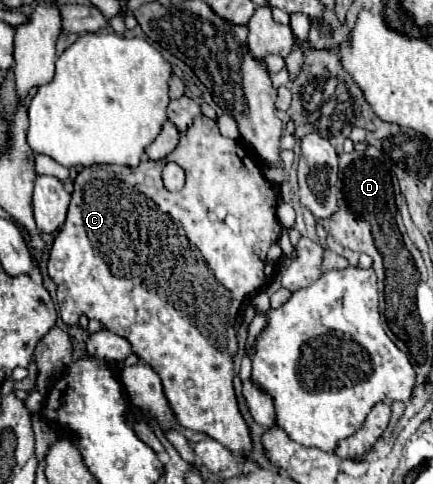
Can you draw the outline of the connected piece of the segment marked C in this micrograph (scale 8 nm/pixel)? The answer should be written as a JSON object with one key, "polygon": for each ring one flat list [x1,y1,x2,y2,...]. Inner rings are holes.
{"polygon":[[198,115,194,119,194,123,186,131,180,133,178,147,166,159,160,159,160,161,146,159,138,167,120,167,120,165,90,165,90,167,84,167,78,173,78,177,74,179,74,193,72,193,72,201,68,205,66,223,64,223,64,227,60,229,60,233,56,235,54,243,52,243,50,261,48,261,48,275,58,285,58,305,60,305,62,321,66,325,76,325,78,317,82,313,86,313,90,319,98,319,106,329,110,329,116,335,128,339,130,345,132,345,132,351,136,353,136,357,140,361,148,363,160,375,162,385,164,385,164,395,166,395,178,423,186,429,206,433,208,437,220,441,224,447,228,447,230,451,234,451,240,457,244,455,244,451,248,451,252,447,252,441,250,441,248,427,246,427,246,423,244,423,244,419,238,411,238,401,236,401,236,395,234,395,234,389,232,389,232,377,234,377,232,357,238,351,234,319,236,319,236,313,238,313,242,301,266,283,266,277,264,277,266,253,268,253,270,245,278,241,280,231,282,231,282,227,278,223,278,217,276,217,276,207,278,207,276,191,272,189,270,181,264,177,264,173,262,173,260,165,256,163,256,159,252,157,252,153,248,153,248,149,240,141,222,137,220,131,218,131,216,121,212,121,204,115],[166,161,174,161,186,171,186,185,180,193,170,193,162,185,160,173,162,173,162,165]]}

